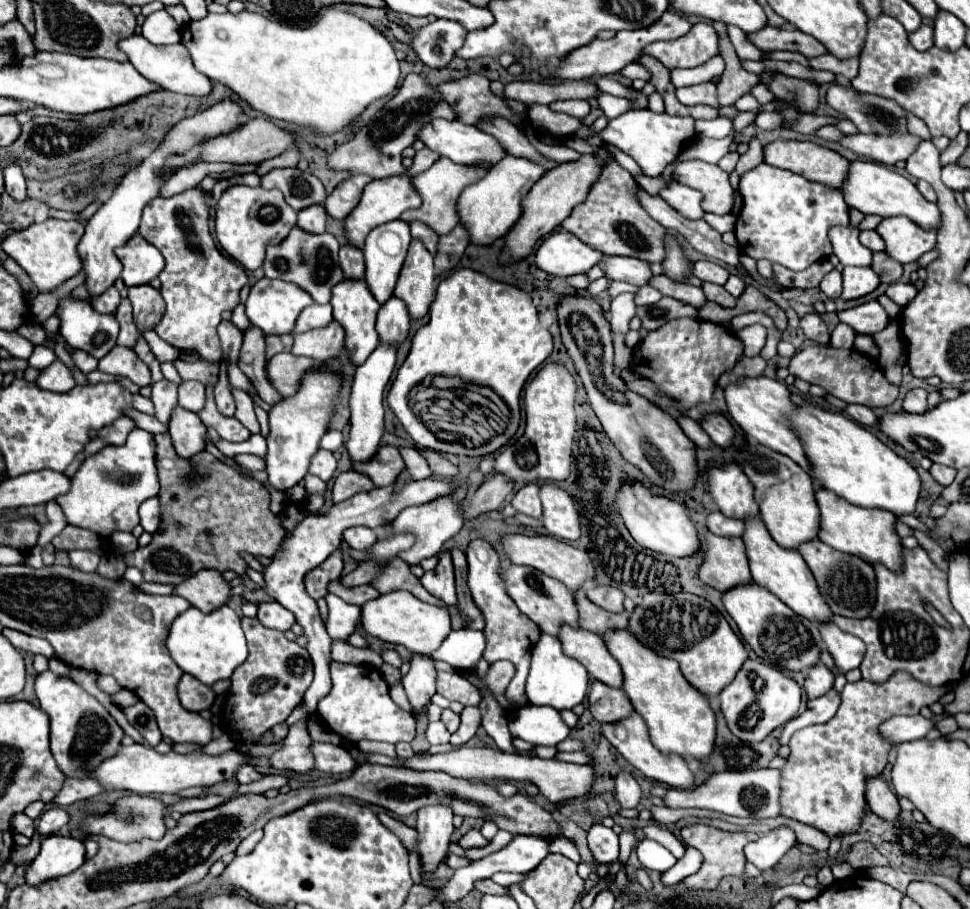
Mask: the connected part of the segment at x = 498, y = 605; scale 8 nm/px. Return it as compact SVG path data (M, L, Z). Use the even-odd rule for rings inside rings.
M475 539L469 543L467 547L467 563L469 563L469 589L471 595L475 599L475 603L479 605L479 609L485 615L485 635L487 635L487 647L483 657L489 663L495 663L497 659L507 659L515 665L515 675L507 687L507 697L511 703L515 705L527 705L527 695L525 695L525 679L529 673L529 655L533 645L539 641L539 627L527 617L523 615L517 605L513 603L513 599L505 593L505 587L501 585L501 567L499 567L499 555L495 553L495 549L483 541L483 539Z

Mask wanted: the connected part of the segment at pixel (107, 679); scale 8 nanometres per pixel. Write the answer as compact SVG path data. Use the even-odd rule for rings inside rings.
M101 675L97 683L99 683L99 689L107 691L109 695L113 695L113 693L117 693L117 691L121 691L121 689L123 689L123 687L121 687L121 685L111 677L111 675Z

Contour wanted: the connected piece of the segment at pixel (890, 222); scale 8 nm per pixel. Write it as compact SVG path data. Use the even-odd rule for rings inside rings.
M905 215L883 219L877 233L887 241L887 253L899 263L915 263L923 253L935 249L937 231L923 229Z

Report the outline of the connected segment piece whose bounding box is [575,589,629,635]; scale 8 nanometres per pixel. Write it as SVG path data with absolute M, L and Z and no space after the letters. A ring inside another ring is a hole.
M579 589L575 593L575 603L577 603L577 611L579 611L579 627L593 631L593 633L605 633L609 629L625 629L629 625L629 613L611 613L605 611L601 607L597 607L595 603L591 603L585 595L583 589Z

